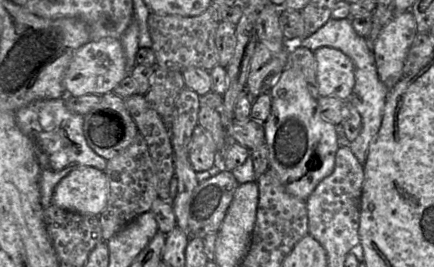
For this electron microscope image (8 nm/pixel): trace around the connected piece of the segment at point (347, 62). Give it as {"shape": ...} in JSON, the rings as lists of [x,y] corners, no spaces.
{"shape":[[[332,47],[316,49],[314,57],[320,96],[348,100],[355,82],[352,60],[342,51]]]}

